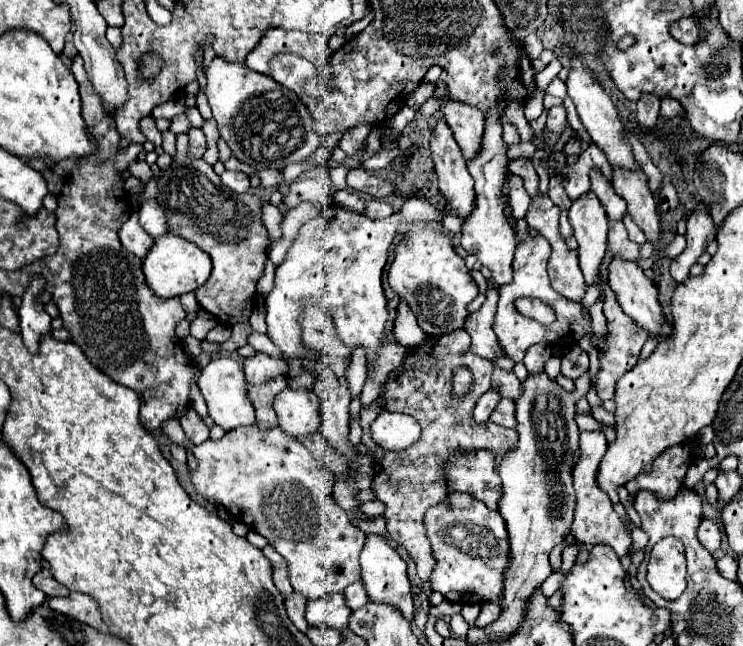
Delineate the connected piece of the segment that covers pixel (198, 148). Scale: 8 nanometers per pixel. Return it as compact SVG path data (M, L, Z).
M189 128L189 156L201 158L205 152L205 134L201 128Z

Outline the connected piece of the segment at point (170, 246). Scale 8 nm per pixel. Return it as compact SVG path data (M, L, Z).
M165 234L155 240L153 248L143 260L143 274L145 274L147 286L159 298L175 298L187 292L195 292L199 286L203 286L211 274L211 262L209 262L209 256L193 242L179 236Z

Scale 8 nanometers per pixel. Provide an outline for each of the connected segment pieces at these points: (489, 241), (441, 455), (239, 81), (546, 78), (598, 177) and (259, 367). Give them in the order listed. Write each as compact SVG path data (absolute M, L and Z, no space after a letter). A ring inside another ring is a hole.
M497 110L497 114L485 116L485 134L481 142L481 154L477 154L473 162L467 162L469 174L475 180L475 208L471 210L469 218L463 220L461 248L465 248L469 254L475 254L477 260L491 272L491 278L499 286L505 286L513 280L511 262L513 262L517 238L511 228L509 218L505 218L505 202L501 202L501 190L505 188L505 176L509 174L507 144L501 136L501 124L499 124L501 116L503 116L503 110Z
M455 330L441 338L427 338L419 346L407 348L403 364L395 368L385 382L385 394L383 394L385 406L377 406L375 400L371 406L361 408L359 412L363 428L361 444L369 448L375 464L371 490L375 492L375 498L385 504L385 520L389 536L409 552L409 556L417 564L417 576L421 580L429 580L431 570L435 566L435 560L431 556L431 546L423 528L423 514L429 506L443 502L445 496L449 494L439 464L455 450L469 452L485 448L495 452L497 456L503 456L517 442L515 430L497 426L493 422L477 424L473 420L471 410L475 408L477 398L491 388L491 372L495 368L495 362L487 358L477 358L469 350L469 342L471 338L465 330ZM461 364L473 370L475 384L461 402L455 402L451 396L451 372ZM381 408L413 416L421 426L419 440L401 452L389 452L379 448L369 436L369 424L381 412Z
M221 56L211 60L205 76L205 94L219 126L219 134L229 144L237 160L253 166L255 170L281 170L285 164L307 160L321 146L323 138L315 132L313 118L305 104L297 94L277 84L271 76L257 74L245 64L227 62Z
M553 58L551 64L549 64L543 72L539 72L539 74L535 76L535 80L537 80L537 88L539 88L539 94L545 92L545 88L547 88L549 82L559 74L559 70L561 70L561 62L559 62L557 58Z
M593 170L589 172L589 178L591 178L591 190L597 194L599 202L603 204L603 208L607 212L607 218L611 222L623 220L623 214L627 212L627 206L625 206L625 200L619 198L619 194L613 190L611 182L603 174L593 174Z
M257 352L255 356L245 358L243 370L251 384L261 384L275 376L287 376L287 362L283 358L273 358L269 354Z

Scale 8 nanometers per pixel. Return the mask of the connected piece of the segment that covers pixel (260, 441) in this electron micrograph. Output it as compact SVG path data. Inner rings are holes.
M241 426L227 432L221 440L207 440L193 446L197 468L189 472L193 486L201 496L227 508L233 520L241 520L251 530L259 532L269 544L289 562L289 580L293 590L307 600L321 598L331 592L343 592L355 580L361 580L359 554L365 542L365 534L351 526L345 510L333 502L333 476L325 470L311 452L295 438L287 438L279 428L261 430L261 426Z

